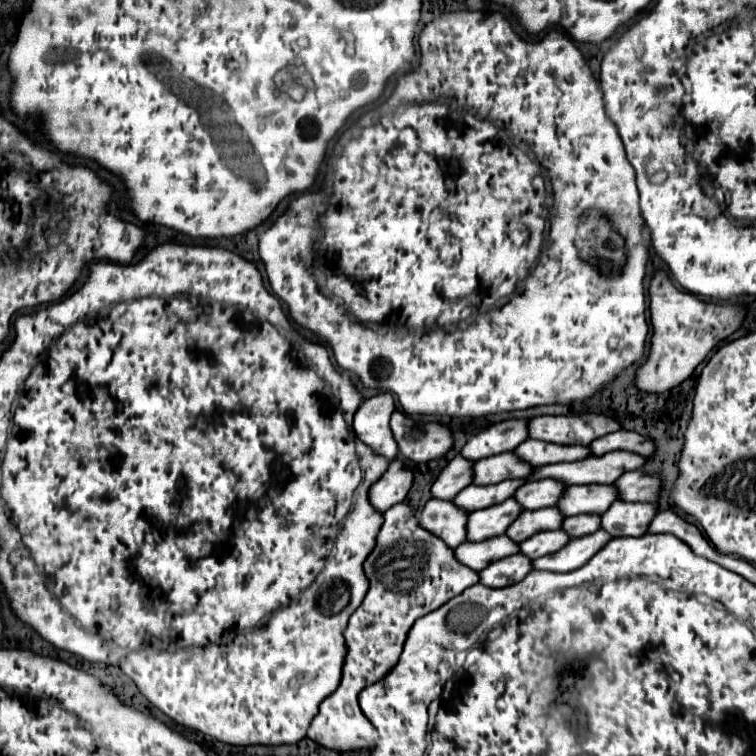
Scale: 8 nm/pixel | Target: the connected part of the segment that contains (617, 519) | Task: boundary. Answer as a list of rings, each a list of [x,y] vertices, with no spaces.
[[[613,502],[607,512],[601,514],[601,528],[609,536],[641,536],[647,532],[649,522],[657,512],[649,502]]]

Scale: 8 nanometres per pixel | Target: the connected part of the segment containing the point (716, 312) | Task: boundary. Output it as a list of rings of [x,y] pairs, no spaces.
[[[657,272],[651,280],[649,288],[651,298],[651,318],[653,318],[653,338],[649,358],[637,370],[637,386],[643,392],[665,392],[673,386],[681,384],[685,378],[693,374],[699,362],[717,346],[723,338],[731,336],[745,316],[741,306],[731,304],[707,304],[699,302],[697,296],[679,292],[663,272]]]

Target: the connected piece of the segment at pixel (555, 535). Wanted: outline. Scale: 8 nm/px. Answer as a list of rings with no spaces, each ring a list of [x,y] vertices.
[[[551,530],[551,532],[539,532],[535,536],[531,536],[529,540],[519,544],[519,552],[523,556],[527,556],[529,560],[547,556],[557,552],[559,548],[563,548],[569,542],[569,536],[565,536],[565,532],[561,530]]]

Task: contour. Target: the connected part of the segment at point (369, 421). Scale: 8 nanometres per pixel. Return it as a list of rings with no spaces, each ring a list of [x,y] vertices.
[[[377,394],[367,398],[355,412],[353,430],[357,438],[367,444],[375,454],[393,460],[397,456],[397,444],[393,440],[389,418],[395,410],[391,394]]]

